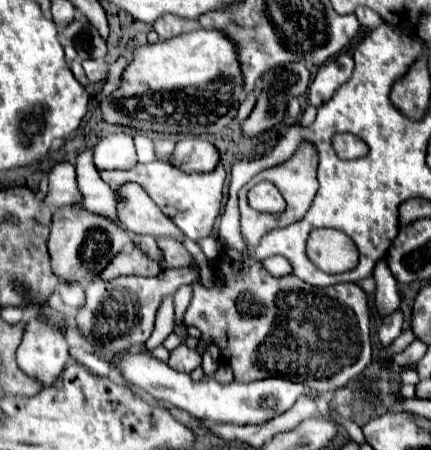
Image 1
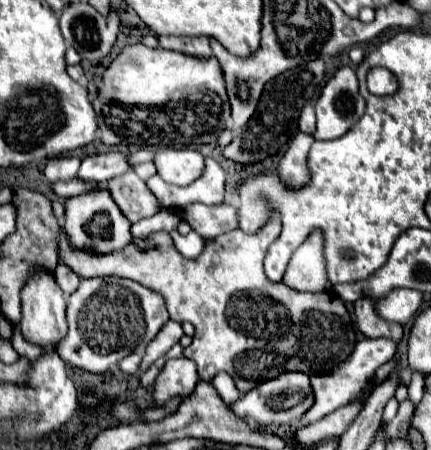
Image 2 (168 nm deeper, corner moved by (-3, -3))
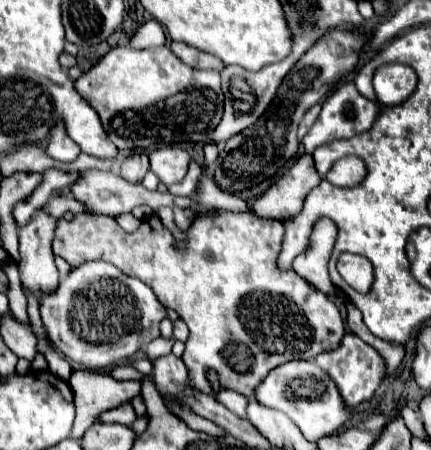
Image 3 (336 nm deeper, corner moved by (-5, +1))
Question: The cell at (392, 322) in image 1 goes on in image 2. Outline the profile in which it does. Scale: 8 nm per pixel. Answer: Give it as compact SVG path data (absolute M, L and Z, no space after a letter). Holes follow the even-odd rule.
M359 339L355 343L353 353L341 363L333 367L333 373L323 373L323 375L313 375L311 385L315 391L315 405L307 411L307 415L301 419L303 425L309 425L313 421L319 421L321 417L327 417L335 409L355 403L355 401L365 401L375 385L375 371L389 363L391 357L397 353L397 345L389 339Z

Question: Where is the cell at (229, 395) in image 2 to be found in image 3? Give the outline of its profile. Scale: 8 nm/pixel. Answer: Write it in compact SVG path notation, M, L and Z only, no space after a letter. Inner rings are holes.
M221 389L217 395L217 401L221 401L229 411L235 411L235 413L245 413L247 409L247 403L249 399L241 393L235 393L235 391L229 391L229 389Z

